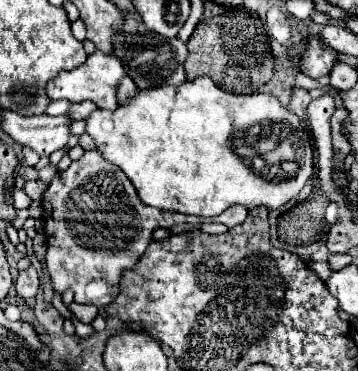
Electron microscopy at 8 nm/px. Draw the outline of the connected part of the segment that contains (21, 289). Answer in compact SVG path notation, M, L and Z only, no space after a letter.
M28 266L26 270L20 272L18 280L16 280L16 292L26 300L26 298L34 298L38 292L40 280L38 280L38 272L34 266Z

